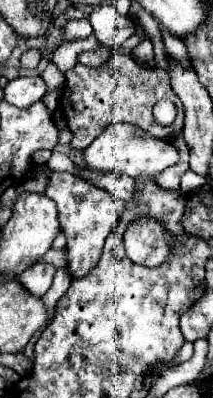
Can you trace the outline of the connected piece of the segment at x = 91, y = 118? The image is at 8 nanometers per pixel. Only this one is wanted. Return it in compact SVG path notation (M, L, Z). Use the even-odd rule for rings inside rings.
M114 54L106 64L98 68L76 64L66 72L63 89L60 95L62 111L71 133L74 134L72 146L78 150L90 146L90 142L114 122L128 122L140 126L156 138L170 138L184 128L184 106L170 86L168 72L158 68L144 68L126 54ZM164 98L172 100L178 108L176 120L168 126L160 126L152 116L152 106Z

